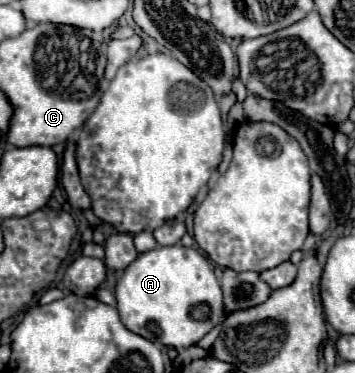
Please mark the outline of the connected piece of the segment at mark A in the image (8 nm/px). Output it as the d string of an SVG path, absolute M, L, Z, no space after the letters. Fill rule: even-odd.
M159 246L139 254L115 286L121 322L135 334L171 346L175 350L197 344L215 328L223 312L221 286L209 260L195 248Z

